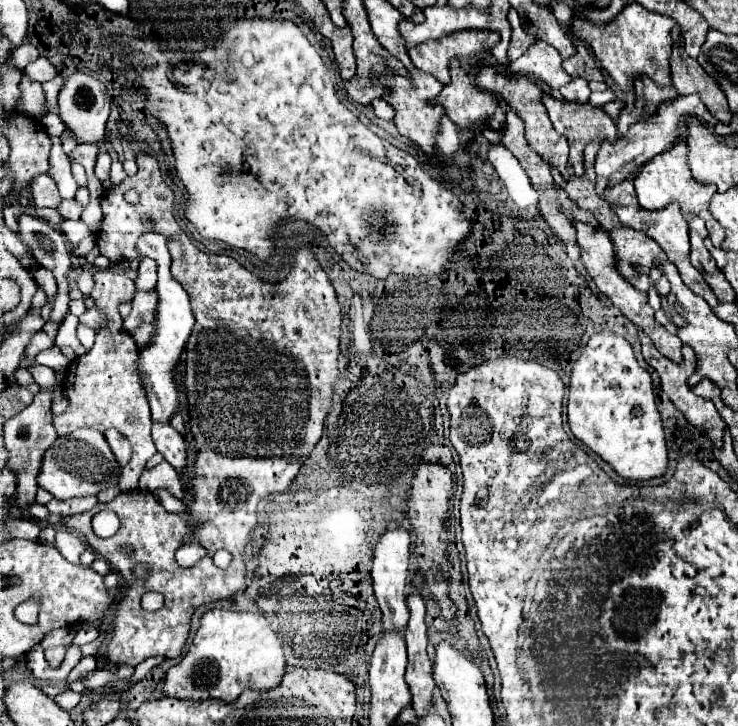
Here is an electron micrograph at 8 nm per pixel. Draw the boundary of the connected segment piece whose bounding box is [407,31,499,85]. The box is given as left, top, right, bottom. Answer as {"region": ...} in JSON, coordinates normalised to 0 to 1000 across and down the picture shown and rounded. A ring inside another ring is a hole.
{"region":[[[617,43],[600,54],[568,59],[551,73],[565,95],[589,103],[600,117],[606,117],[611,109],[606,90],[614,79],[619,79],[625,92],[636,98],[646,87],[649,76],[671,65],[671,59],[676,59],[673,43]]]}

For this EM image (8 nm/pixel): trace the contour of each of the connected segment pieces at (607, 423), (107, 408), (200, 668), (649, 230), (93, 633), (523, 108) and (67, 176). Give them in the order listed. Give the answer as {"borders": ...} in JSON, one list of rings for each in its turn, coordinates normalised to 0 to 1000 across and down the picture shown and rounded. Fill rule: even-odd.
{"borders":[[[[809,459],[776,503],[768,572],[776,599],[855,663],[898,657],[907,640],[901,596],[885,547],[882,517],[863,500],[855,475],[831,459]]],[[[140,371],[129,373],[126,379],[129,395],[121,404],[121,409],[129,415],[131,426],[142,431],[145,445],[140,450],[131,450],[129,475],[123,483],[112,492],[104,492],[85,522],[85,541],[93,550],[93,561],[88,569],[72,574],[72,585],[77,591],[77,599],[93,599],[102,591],[129,591],[134,596],[142,596],[145,591],[159,591],[172,607],[178,610],[178,635],[167,643],[161,654],[161,671],[164,676],[186,674],[186,663],[191,649],[196,646],[196,638],[213,624],[210,610],[205,605],[205,580],[202,580],[202,552],[194,536],[194,525],[188,519],[188,486],[180,464],[167,456],[167,439],[159,428],[164,415],[178,412],[183,404],[183,390],[178,382],[172,382],[164,373]]],[[[286,839],[275,847],[272,864],[259,883],[253,902],[224,930],[221,955],[229,960],[278,966],[299,963],[316,968],[332,949],[362,952],[386,930],[383,891],[354,844]]],[[[844,249],[844,252],[836,252],[831,258],[822,258],[817,271],[825,277],[828,274],[828,285],[831,291],[839,296],[841,307],[850,310],[850,313],[858,313],[863,318],[871,318],[877,321],[882,329],[888,329],[893,335],[893,340],[901,346],[904,357],[912,360],[920,371],[920,379],[925,384],[925,390],[947,409],[953,409],[961,423],[966,426],[972,420],[972,409],[969,404],[963,401],[963,395],[953,387],[953,379],[934,362],[934,313],[931,307],[925,304],[925,296],[923,296],[923,288],[920,288],[920,280],[909,277],[898,291],[877,291],[871,285],[866,285],[866,277],[863,277],[863,269],[860,269],[860,260],[858,260],[858,252],[855,249]]],[[[115,858],[115,861],[110,861],[110,864],[104,866],[99,886],[102,886],[102,888],[115,888],[115,886],[129,883],[131,877],[134,877],[134,866],[126,864],[126,861],[121,861],[121,858]]],[[[649,84],[649,101],[646,101],[646,117],[652,123],[660,123],[663,128],[671,128],[671,131],[679,131],[687,145],[692,150],[701,153],[701,158],[711,167],[711,189],[714,189],[714,197],[747,227],[747,230],[755,230],[760,236],[760,241],[768,247],[771,238],[768,238],[768,213],[771,213],[771,200],[768,200],[768,191],[763,186],[757,186],[749,175],[747,175],[747,167],[744,167],[744,158],[733,142],[733,123],[730,117],[722,112],[722,109],[698,109],[698,106],[682,106],[682,101],[676,101],[665,87],[660,84]]],[[[69,191],[69,194],[72,194],[72,205],[69,205],[69,216],[66,216],[69,236],[64,236],[64,241],[75,249],[83,274],[99,274],[107,255],[96,241],[93,216],[83,205],[83,191]]]]}

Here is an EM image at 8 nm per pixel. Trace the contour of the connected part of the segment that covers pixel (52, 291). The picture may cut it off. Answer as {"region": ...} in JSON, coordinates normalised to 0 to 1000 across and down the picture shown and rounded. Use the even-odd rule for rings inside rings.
{"region":[[[53,368],[47,373],[47,387],[53,395],[61,398],[61,404],[66,409],[75,409],[77,406],[77,390],[75,390],[75,382],[69,379],[69,373],[58,373],[58,368]]]}

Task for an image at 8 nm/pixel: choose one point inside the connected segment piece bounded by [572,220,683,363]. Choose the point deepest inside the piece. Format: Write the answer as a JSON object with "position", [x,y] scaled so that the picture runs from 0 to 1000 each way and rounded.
{"position":[809,347]}

